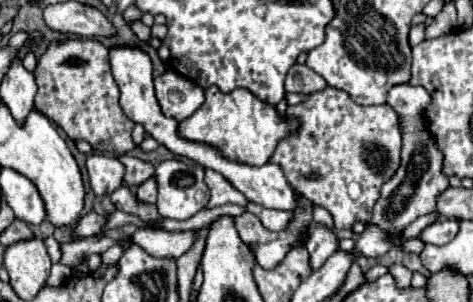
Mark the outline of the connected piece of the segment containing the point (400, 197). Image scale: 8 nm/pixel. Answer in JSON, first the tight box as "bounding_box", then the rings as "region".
{"bounding_box":[370,84,448,234],"region":[[[398,84],[388,92],[386,104],[394,108],[400,120],[400,132],[404,142],[402,164],[398,172],[392,176],[392,180],[382,186],[382,194],[374,206],[374,214],[370,222],[378,224],[390,234],[400,234],[418,216],[436,210],[436,196],[448,188],[448,178],[442,172],[442,152],[434,144],[434,136],[426,132],[428,128],[426,108],[430,106],[430,94],[422,86]]]}

